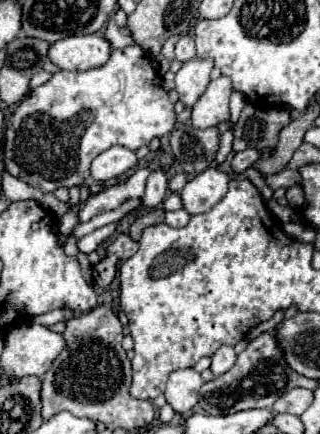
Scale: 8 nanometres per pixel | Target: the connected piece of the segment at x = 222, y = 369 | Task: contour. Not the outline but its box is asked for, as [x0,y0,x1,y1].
[210,346,235,376]

